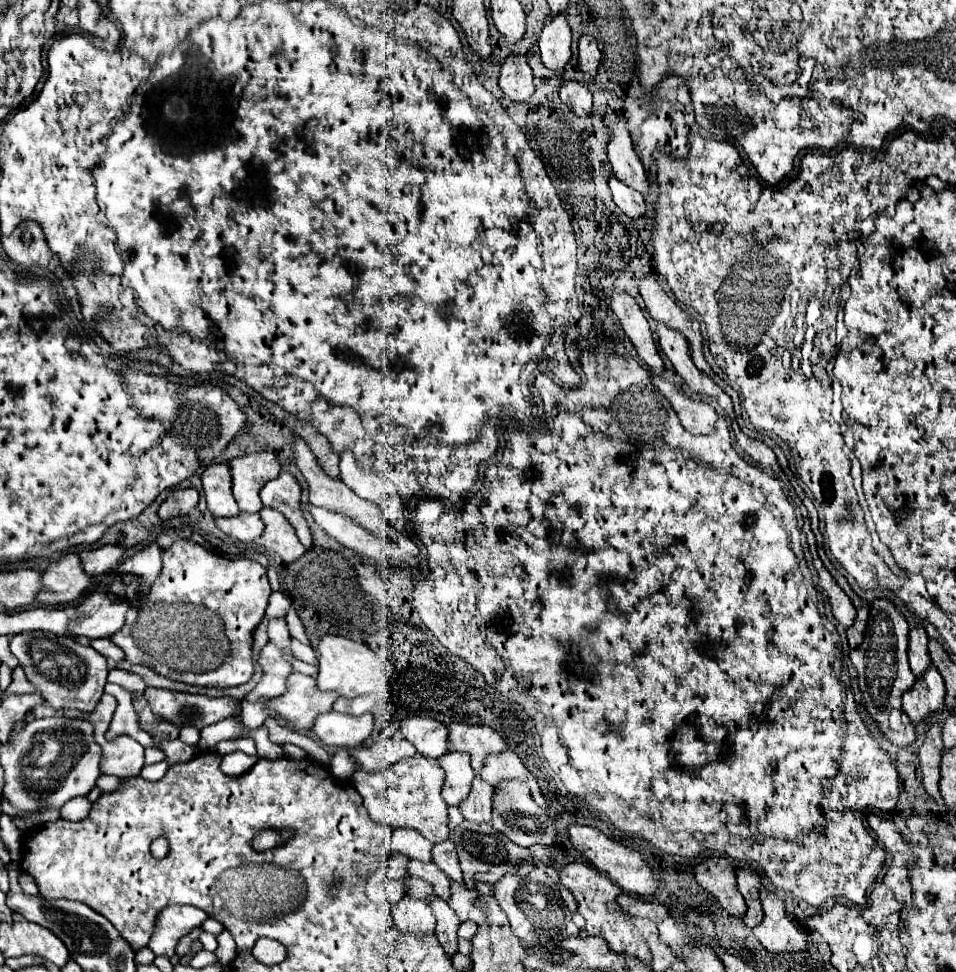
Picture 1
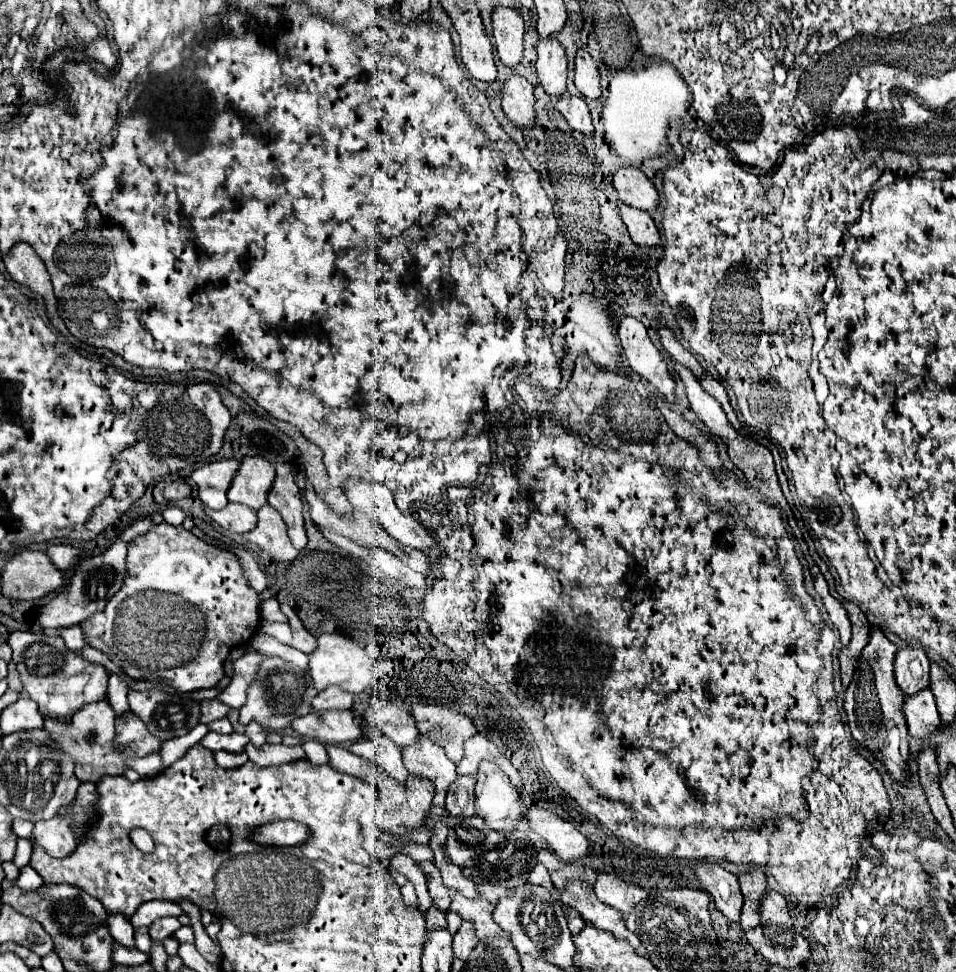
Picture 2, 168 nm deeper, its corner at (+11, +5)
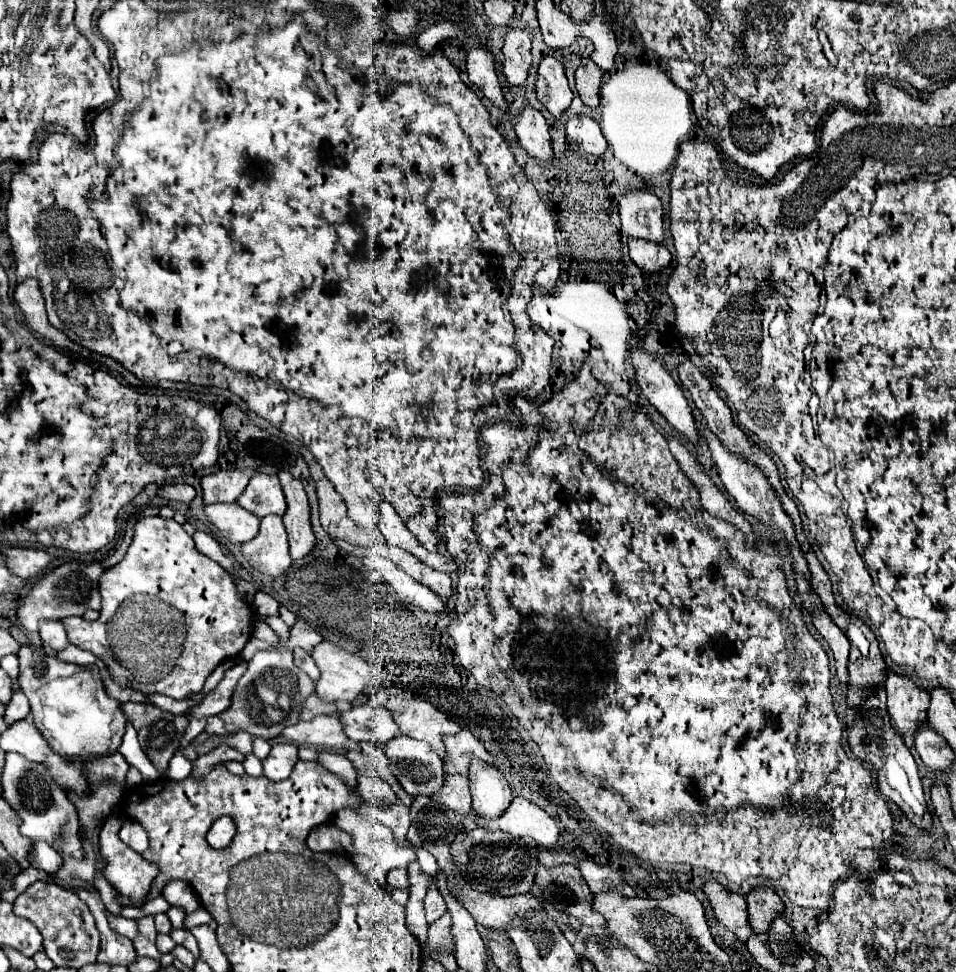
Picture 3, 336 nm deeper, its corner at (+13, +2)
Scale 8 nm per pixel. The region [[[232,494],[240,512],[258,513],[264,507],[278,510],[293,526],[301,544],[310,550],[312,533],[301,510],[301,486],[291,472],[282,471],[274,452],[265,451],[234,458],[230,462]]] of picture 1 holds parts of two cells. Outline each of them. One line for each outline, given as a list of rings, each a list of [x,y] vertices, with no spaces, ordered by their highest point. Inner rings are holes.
[[[265,451],[237,457],[230,462],[230,466],[232,494],[240,512],[260,512],[264,508],[260,491],[282,471],[274,452]]]
[[[280,471],[279,476],[267,482],[260,491],[264,507],[278,510],[293,526],[301,544],[310,550],[312,533],[301,510],[301,486],[291,472]]]

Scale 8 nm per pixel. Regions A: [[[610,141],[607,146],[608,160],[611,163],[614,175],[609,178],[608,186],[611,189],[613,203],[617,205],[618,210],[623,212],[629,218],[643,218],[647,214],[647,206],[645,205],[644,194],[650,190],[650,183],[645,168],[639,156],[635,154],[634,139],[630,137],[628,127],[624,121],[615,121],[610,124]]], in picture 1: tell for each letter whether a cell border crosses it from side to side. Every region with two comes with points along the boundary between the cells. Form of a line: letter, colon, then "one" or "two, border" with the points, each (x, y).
A: two, border (613, 176), (636, 189), (642, 195)

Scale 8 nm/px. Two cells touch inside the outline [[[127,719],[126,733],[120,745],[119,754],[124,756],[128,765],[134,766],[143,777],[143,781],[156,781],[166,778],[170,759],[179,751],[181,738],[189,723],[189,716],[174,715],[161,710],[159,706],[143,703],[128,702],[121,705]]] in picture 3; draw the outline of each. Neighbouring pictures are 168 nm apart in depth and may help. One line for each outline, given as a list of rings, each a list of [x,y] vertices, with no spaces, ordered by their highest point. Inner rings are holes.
[[[128,702],[121,705],[122,712],[124,712],[127,723],[132,723],[137,733],[140,746],[156,768],[160,778],[166,778],[166,771],[170,759],[174,757],[174,753],[179,751],[181,745],[181,738],[185,734],[186,726],[189,723],[189,716],[185,714],[174,715],[170,712],[161,710],[159,706],[149,705],[143,703]]]
[[[127,723],[119,754],[124,756],[128,765],[134,766],[142,774],[143,781],[156,781],[160,778],[158,771],[153,768],[152,762],[144,754],[132,723]]]

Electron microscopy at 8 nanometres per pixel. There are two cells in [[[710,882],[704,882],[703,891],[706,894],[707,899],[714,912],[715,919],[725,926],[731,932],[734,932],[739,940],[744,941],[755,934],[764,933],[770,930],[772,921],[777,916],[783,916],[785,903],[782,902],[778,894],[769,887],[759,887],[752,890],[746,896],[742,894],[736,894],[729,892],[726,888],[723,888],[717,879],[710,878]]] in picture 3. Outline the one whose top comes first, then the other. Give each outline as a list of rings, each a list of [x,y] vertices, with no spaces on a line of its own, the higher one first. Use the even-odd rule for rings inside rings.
[[[710,878],[704,882],[703,891],[714,912],[715,919],[739,940],[744,941],[753,935],[749,924],[746,897],[742,894],[729,892],[723,888],[717,879]]]
[[[759,887],[746,894],[749,924],[753,933],[764,933],[770,930],[772,921],[783,916],[785,903],[769,887]]]

